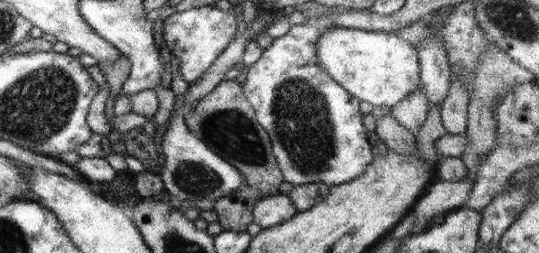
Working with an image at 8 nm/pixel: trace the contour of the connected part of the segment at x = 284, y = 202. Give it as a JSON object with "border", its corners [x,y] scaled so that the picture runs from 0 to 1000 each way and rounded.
{"border":[[[514,763],[506,775],[486,779],[469,818],[469,870],[486,901],[503,901],[540,870],[553,838],[536,771]]]}

